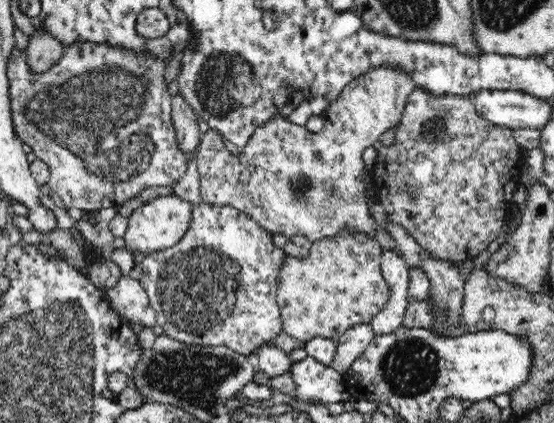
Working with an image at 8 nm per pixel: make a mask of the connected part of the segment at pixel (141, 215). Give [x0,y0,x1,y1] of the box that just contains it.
[123,196,192,254]

